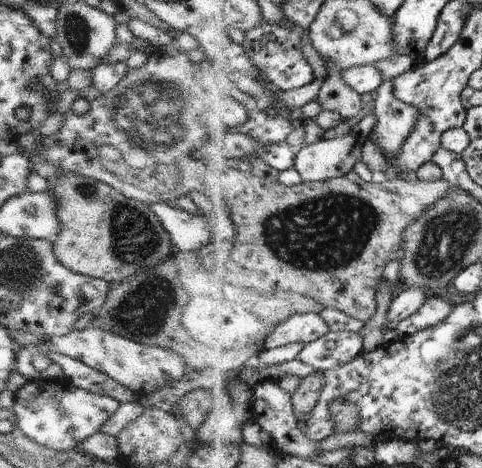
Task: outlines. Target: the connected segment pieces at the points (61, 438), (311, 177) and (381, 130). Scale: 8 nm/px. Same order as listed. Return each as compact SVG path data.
M68 380L46 382L42 388L38 387L40 382L27 382L14 396L14 406L12 412L16 414L16 424L22 432L36 440L38 444L48 446L54 450L72 450L79 448L80 444L95 432L100 431L100 427L110 416L112 416L116 409L121 405L117 400L109 396L102 396L96 393L88 392L87 390L78 388L70 383Z
M339 140L327 143L321 141L306 145L297 155L295 168L305 182L322 182L354 170L358 161L362 161L364 141Z
M385 82L377 90L376 126L370 134L390 165L400 158L406 140L414 134L422 118L420 108L396 98L394 82Z

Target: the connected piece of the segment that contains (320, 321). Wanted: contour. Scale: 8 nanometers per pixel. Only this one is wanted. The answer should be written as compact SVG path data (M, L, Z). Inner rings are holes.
M322 313L294 314L282 322L276 332L269 337L268 348L284 347L296 342L310 344L331 333L331 326Z

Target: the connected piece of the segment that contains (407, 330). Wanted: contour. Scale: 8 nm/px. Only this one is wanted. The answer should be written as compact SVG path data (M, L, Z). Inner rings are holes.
M438 295L430 296L426 300L426 304L416 314L403 320L395 329L401 338L410 338L410 336L414 336L416 333L432 328L432 326L438 326L438 324L448 320L455 307Z

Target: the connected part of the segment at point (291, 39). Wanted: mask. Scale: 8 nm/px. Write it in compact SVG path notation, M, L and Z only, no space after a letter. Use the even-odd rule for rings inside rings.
M265 18L257 29L246 33L246 42L243 46L247 55L270 82L276 84L282 91L298 90L316 80L314 68L302 50L304 29L304 26L288 18L286 24L272 24Z

